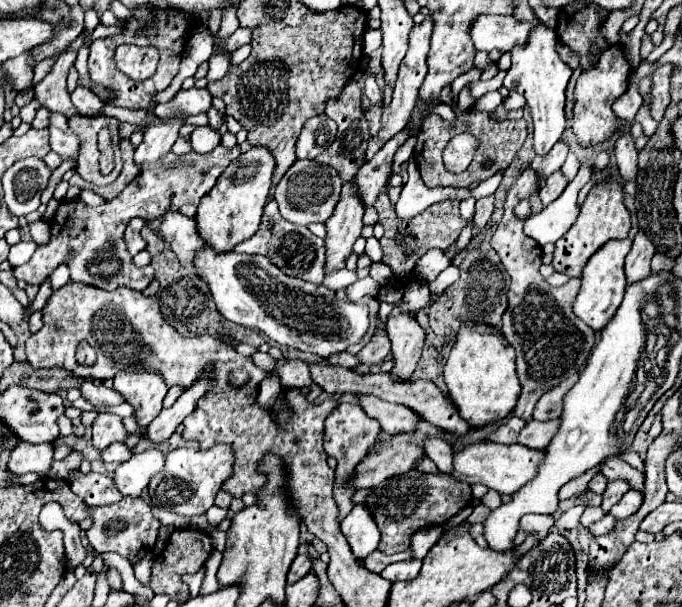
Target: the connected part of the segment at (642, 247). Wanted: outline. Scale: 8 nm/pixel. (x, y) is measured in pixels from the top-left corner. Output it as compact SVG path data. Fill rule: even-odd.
M638 230L638 234L634 236L634 244L632 250L626 256L626 278L628 284L642 280L650 274L650 260L654 256L656 248L652 244L652 240L648 240L646 232Z

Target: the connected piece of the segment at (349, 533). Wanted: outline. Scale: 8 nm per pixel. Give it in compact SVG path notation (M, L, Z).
M364 502L356 504L350 510L350 514L342 520L340 528L356 558L366 558L370 552L378 548L380 532L374 524L374 518L370 516L370 508L366 508Z

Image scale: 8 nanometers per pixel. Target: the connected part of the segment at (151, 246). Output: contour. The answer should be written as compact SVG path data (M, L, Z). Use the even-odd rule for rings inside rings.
M146 226L142 228L142 238L146 240L146 250L150 252L150 256L156 256L156 254L160 254L164 250L164 240Z

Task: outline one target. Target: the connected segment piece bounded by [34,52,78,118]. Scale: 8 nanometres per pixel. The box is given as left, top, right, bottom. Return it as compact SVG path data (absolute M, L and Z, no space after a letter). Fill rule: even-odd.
M64 52L56 60L50 74L42 82L38 82L38 86L34 88L34 100L38 100L42 107L52 110L52 112L66 114L68 118L78 114L78 110L74 108L70 94L66 90L66 76L68 76L68 70L74 64L74 60L76 60L76 52Z

